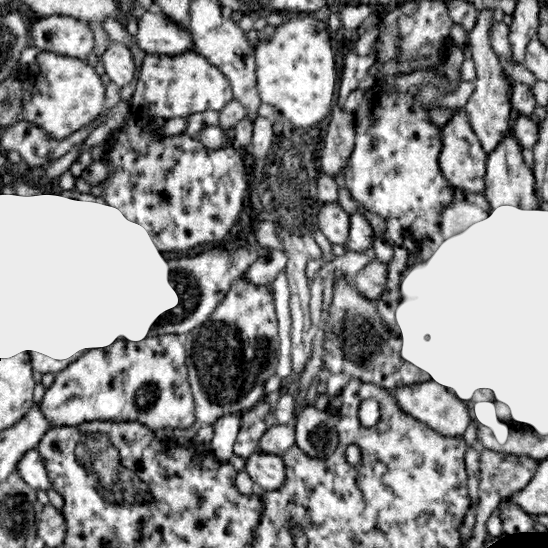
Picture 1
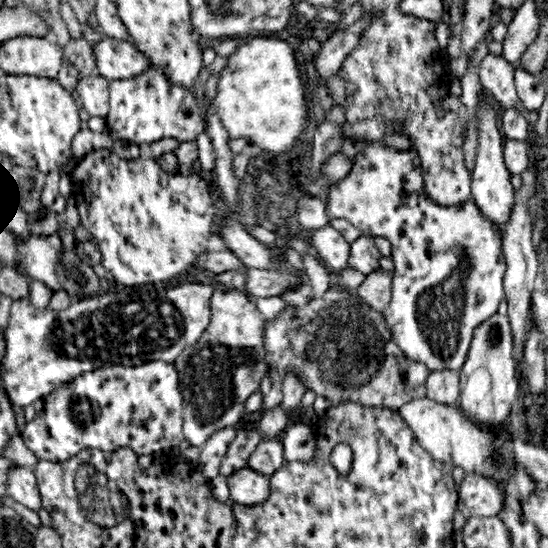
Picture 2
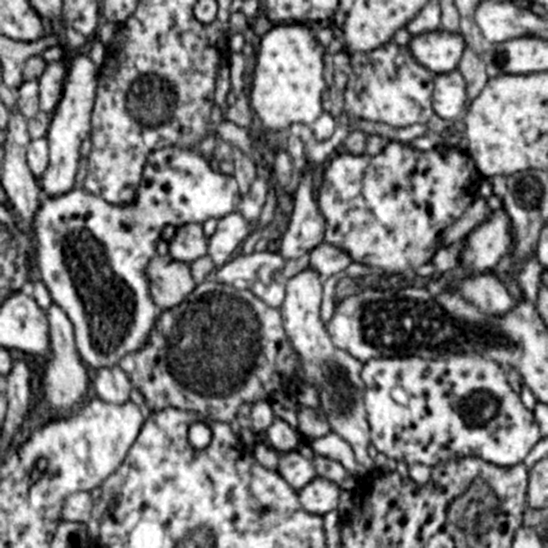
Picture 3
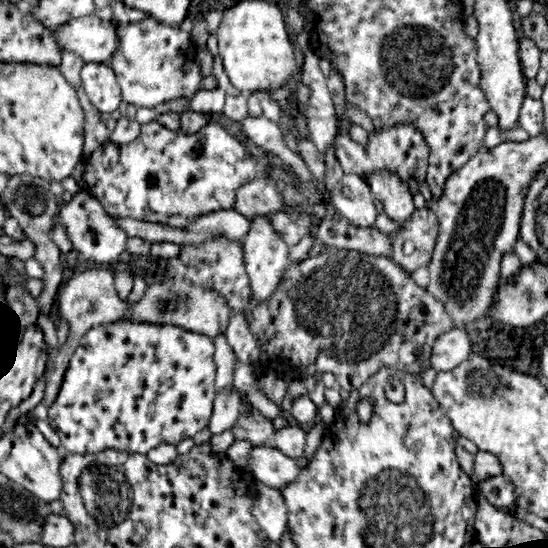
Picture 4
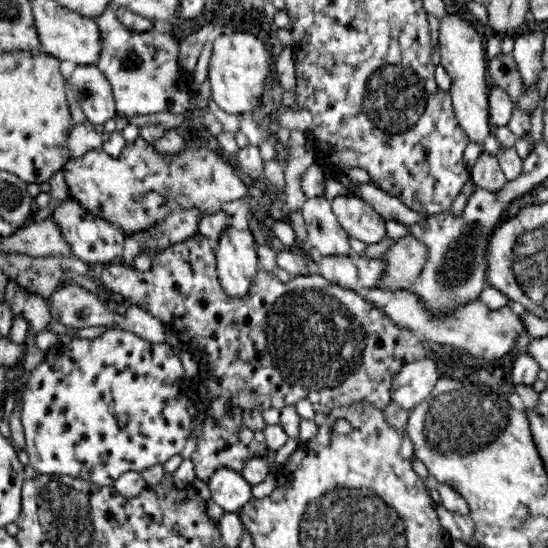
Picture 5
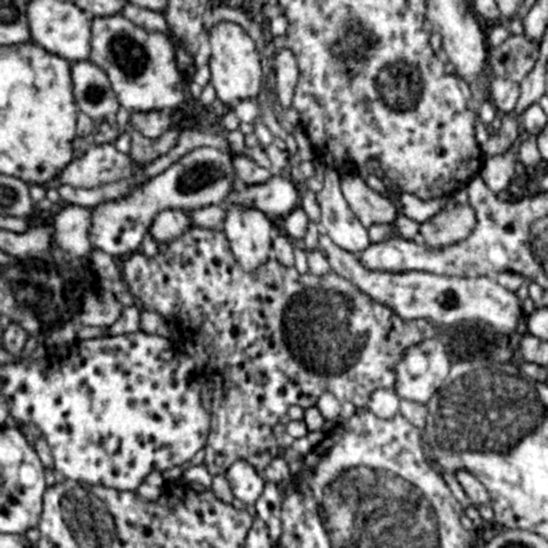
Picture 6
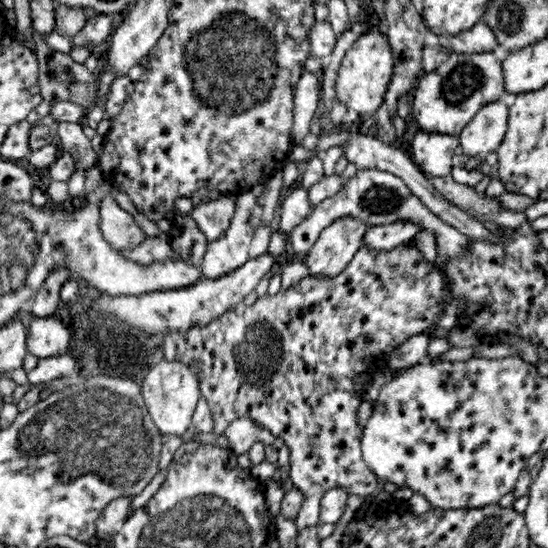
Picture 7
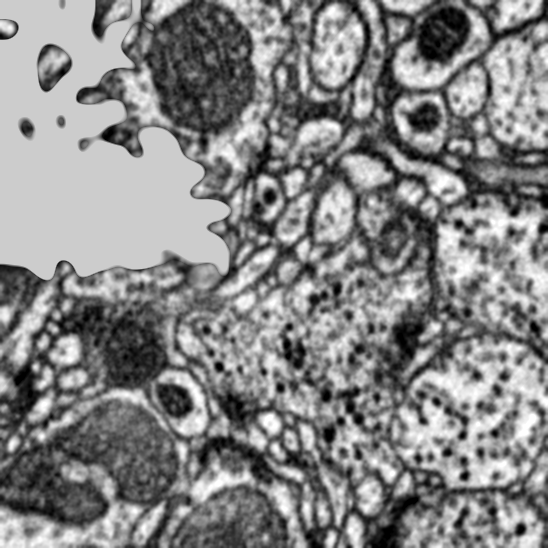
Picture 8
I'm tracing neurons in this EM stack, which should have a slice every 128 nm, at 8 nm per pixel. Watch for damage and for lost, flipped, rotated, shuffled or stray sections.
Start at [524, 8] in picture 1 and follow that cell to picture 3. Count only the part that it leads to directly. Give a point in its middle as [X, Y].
[9, 12]

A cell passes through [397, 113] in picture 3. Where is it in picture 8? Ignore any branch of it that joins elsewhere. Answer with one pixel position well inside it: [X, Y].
[445, 38]

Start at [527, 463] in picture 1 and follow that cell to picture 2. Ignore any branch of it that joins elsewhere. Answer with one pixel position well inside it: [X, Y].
[480, 498]

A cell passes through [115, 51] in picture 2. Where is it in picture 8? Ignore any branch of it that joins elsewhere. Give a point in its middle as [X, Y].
[525, 3]

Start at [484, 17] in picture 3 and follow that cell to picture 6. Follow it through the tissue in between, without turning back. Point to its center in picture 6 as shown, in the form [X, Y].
[99, 0]

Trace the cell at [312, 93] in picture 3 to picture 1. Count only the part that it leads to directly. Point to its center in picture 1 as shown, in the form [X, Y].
[297, 72]

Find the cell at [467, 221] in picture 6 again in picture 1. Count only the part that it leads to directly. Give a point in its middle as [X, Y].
[369, 283]

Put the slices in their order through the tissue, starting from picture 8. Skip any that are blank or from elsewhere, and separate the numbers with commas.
8, 7, 6, 5, 4, 3, 2, 1

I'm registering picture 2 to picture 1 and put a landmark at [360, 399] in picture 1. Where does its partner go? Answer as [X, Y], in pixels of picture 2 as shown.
[356, 416]

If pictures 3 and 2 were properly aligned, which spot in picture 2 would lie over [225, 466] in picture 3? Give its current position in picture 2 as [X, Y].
[330, 459]

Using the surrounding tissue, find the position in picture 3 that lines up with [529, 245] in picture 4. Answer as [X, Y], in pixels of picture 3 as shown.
[35, 283]

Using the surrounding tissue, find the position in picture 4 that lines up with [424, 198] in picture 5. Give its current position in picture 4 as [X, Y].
[447, 158]

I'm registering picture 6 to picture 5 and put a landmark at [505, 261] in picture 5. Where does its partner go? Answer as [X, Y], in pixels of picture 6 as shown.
[519, 243]

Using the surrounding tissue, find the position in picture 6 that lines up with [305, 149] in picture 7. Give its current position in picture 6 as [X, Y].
[282, 129]

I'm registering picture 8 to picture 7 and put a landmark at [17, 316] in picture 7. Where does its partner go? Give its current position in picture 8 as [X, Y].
[18, 342]

